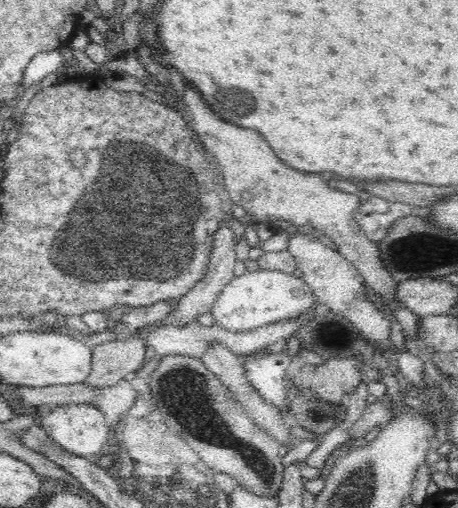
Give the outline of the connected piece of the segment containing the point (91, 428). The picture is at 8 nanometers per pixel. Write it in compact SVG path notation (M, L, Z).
M85 403L51 406L48 413L43 413L38 417L38 423L53 441L61 445L62 449L90 459L95 457L99 450L103 448L103 444L107 442L110 429L105 420L104 412Z

